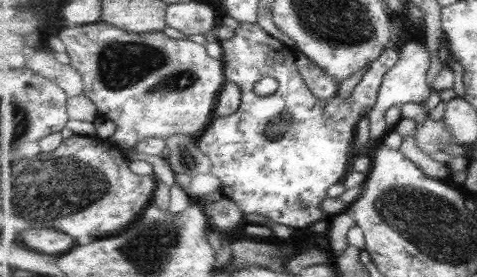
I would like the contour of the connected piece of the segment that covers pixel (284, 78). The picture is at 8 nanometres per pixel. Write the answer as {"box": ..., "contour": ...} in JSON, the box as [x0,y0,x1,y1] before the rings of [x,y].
{"box":[197,22,400,229],"contour":[[[239,22],[240,26],[235,29],[234,36],[226,40],[220,40],[219,43],[223,49],[223,69],[225,70],[226,79],[232,81],[239,86],[243,95],[243,102],[239,111],[229,117],[214,118],[208,128],[199,135],[197,139],[198,146],[201,151],[213,162],[213,169],[211,173],[219,177],[221,181],[220,191],[223,193],[224,198],[235,201],[237,205],[241,205],[241,211],[245,215],[256,214],[262,217],[269,218],[272,222],[287,226],[290,229],[303,229],[311,227],[314,223],[321,220],[326,220],[327,213],[321,209],[321,205],[325,204],[325,199],[329,198],[329,187],[333,185],[342,184],[342,181],[347,174],[351,172],[351,153],[353,153],[353,141],[356,138],[358,131],[359,121],[364,116],[364,111],[369,112],[372,107],[376,106],[378,97],[380,97],[380,89],[385,79],[385,74],[391,71],[400,62],[400,52],[397,46],[389,46],[381,54],[379,59],[376,59],[368,69],[368,72],[363,76],[357,87],[350,93],[348,98],[340,96],[332,97],[328,100],[319,99],[305,83],[304,77],[301,75],[300,69],[297,67],[298,52],[287,46],[280,39],[269,35],[259,23]]]}

